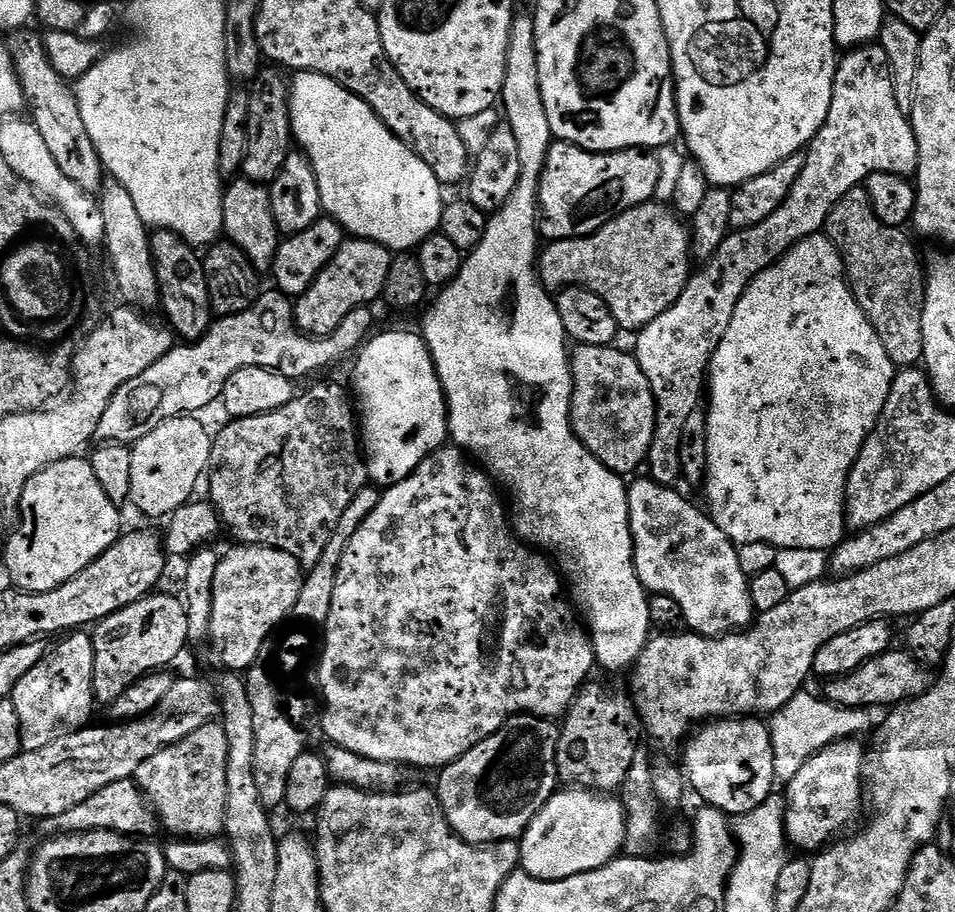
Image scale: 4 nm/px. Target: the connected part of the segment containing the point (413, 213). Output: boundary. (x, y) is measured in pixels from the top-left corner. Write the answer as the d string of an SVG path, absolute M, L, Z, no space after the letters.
M297 72L290 80L288 105L290 106L292 138L298 145L299 151L307 156L310 166L314 170L314 178L318 178L318 194L322 198L322 209L342 225L349 237L357 240L373 240L375 244L381 244L383 248L397 253L419 249L421 242L439 229L442 210L446 203L445 189L442 187L440 179L436 177L434 170L430 170L430 166L426 166L426 162L422 162L422 158L418 158L418 154L414 154L414 150L410 150L410 146L406 146L406 142L402 142L381 122L378 114L374 114L374 110L365 100L358 98L350 90L346 90L334 78L323 76L317 72Z

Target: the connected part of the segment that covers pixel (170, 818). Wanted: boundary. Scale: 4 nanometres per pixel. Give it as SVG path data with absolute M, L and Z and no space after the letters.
M212 748L204 760L164 760L142 762L135 774L140 791L160 818L163 831L172 838L210 840L224 830L226 810L226 751Z

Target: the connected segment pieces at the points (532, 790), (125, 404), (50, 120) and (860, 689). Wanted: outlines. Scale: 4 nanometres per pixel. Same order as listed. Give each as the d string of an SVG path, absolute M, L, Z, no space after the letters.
M521 714L511 717L490 738L478 742L478 746L462 754L462 758L445 766L439 773L440 781L434 785L434 791L448 825L457 836L467 844L477 846L499 844L501 840L519 841L542 806L546 806L546 802L558 791L556 751L559 737L559 727L551 719Z
M279 290L261 291L260 297L242 314L221 316L213 323L200 340L195 342L180 342L166 353L150 370L142 370L138 378L130 378L110 398L106 406L106 414L102 414L102 422L98 422L96 440L100 442L115 442L118 444L133 445L136 441L146 438L150 430L154 430L164 420L175 416L200 414L203 408L208 408L212 403L219 401L224 394L224 383L243 368L269 368L280 372L294 382L300 382L303 376L312 376L319 368L327 366L331 360L340 360L343 356L351 357L373 335L371 307L350 310L346 318L342 318L342 326L328 336L315 338L304 335L296 326L294 319L294 304L289 297Z
M17 30L7 37L8 53L16 65L16 76L24 91L27 111L34 126L38 126L38 134L46 142L54 162L58 162L62 174L74 182L78 182L81 190L93 194L104 187L106 173L104 163L98 158L98 150L94 150L94 142L90 142L90 134L86 134L86 122L82 122L82 110L78 110L76 93L50 66L50 58L46 58L44 38L39 31Z
M889 650L873 660L868 660L858 670L845 676L833 676L827 681L823 695L829 705L837 709L872 710L875 704L895 706L909 700L917 700L926 694L934 683L934 676L925 665L920 664L907 650Z

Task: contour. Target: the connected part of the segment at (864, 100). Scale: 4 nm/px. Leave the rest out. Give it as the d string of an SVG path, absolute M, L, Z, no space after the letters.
M879 43L865 44L859 48L845 51L839 57L836 65L836 77L832 87L832 101L830 114L818 134L812 139L804 152L806 166L802 166L802 174L798 174L798 182L794 182L794 190L766 218L766 222L758 222L758 226L737 228L729 231L727 238L714 250L709 260L703 261L701 270L693 271L688 277L688 284L682 290L678 302L670 306L654 322L639 329L634 347L634 355L638 366L642 366L642 374L646 374L646 382L650 382L650 390L654 394L656 403L656 425L654 438L650 442L650 450L646 461L647 475L654 482L676 486L681 483L682 470L681 443L682 430L690 414L694 414L701 407L702 397L706 392L705 376L708 365L712 362L712 355L718 350L726 329L730 326L730 318L734 318L734 310L746 294L746 290L770 266L774 266L798 242L807 236L815 236L828 223L828 216L832 207L842 199L851 188L861 187L870 174L875 172L889 172L899 176L915 177L916 168L920 164L918 158L918 142L912 129L909 113L898 106L896 87L892 81L890 62L886 58L886 50L882 50Z

